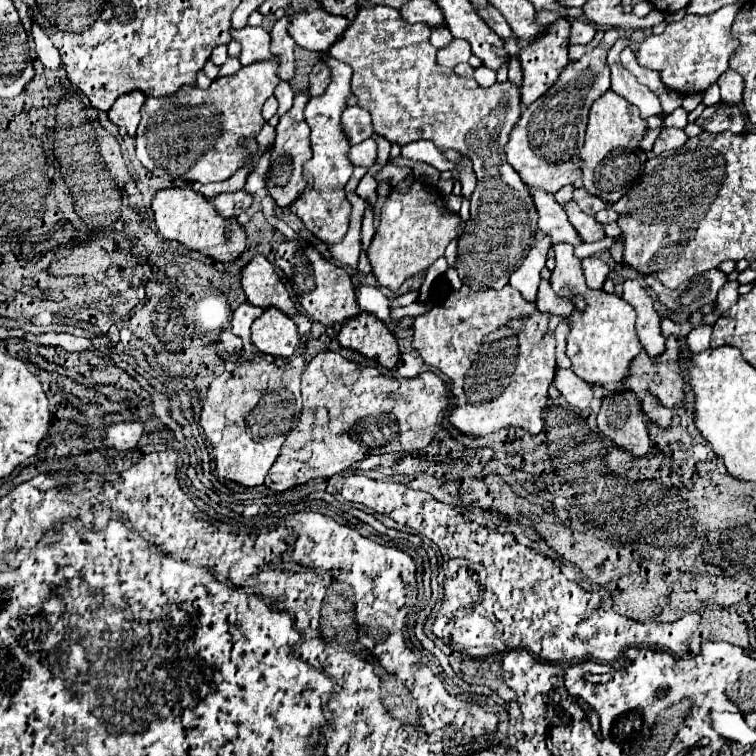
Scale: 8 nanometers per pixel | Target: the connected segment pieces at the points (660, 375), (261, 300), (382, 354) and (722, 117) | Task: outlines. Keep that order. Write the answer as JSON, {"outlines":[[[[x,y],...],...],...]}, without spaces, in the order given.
{"outlines":[[[[676,338],[666,340],[666,352],[652,362],[646,352],[636,356],[632,364],[632,378],[628,378],[628,388],[632,392],[648,390],[654,394],[662,406],[674,410],[686,402],[686,382],[680,368],[680,344]]],[[[254,256],[242,270],[242,288],[248,296],[248,302],[260,306],[262,310],[278,308],[290,318],[298,314],[280,276],[264,256]]],[[[358,314],[352,322],[346,322],[338,334],[342,348],[352,348],[354,352],[376,360],[382,368],[396,368],[400,362],[400,348],[396,336],[380,322],[374,314]]],[[[718,104],[718,106],[708,106],[700,118],[696,120],[698,126],[702,126],[706,132],[720,134],[724,130],[740,134],[744,130],[744,118],[736,106],[728,104]]]]}

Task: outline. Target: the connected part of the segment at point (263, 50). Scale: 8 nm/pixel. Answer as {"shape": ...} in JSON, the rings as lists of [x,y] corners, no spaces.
{"shape":[[[246,26],[242,30],[230,30],[230,32],[232,32],[232,38],[242,44],[242,54],[240,54],[242,66],[250,66],[254,62],[262,62],[262,60],[272,58],[268,30]]]}

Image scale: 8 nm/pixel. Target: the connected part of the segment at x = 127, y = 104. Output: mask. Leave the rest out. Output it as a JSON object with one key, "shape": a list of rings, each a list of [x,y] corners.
{"shape":[[[136,90],[136,94],[124,94],[124,98],[116,100],[112,110],[108,112],[108,118],[112,124],[116,124],[120,130],[124,130],[128,136],[136,136],[136,128],[140,122],[140,108],[144,104],[144,94]]]}

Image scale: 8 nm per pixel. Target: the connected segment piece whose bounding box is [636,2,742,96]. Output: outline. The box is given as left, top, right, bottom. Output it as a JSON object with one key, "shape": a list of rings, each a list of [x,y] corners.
{"shape":[[[736,2],[722,6],[720,10],[708,16],[688,14],[684,20],[668,24],[662,34],[652,34],[650,38],[642,40],[636,52],[638,64],[660,72],[662,84],[682,96],[704,92],[728,70],[728,60],[732,56],[732,50],[738,46],[738,42],[732,38],[730,28],[740,8],[742,2]]]}

